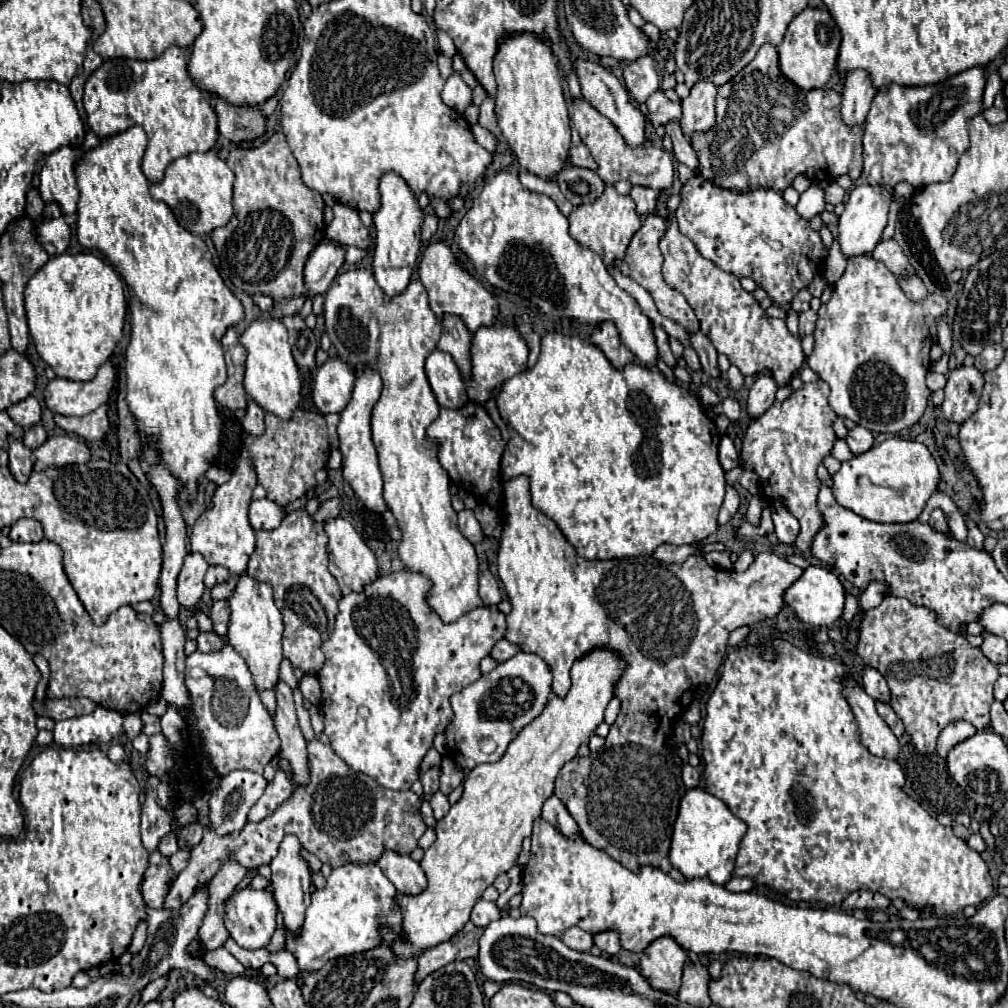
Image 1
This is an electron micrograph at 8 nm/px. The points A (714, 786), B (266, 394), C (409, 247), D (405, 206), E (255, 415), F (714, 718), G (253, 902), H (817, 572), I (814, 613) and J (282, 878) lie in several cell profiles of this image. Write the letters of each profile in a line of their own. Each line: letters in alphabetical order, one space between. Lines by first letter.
A F
B
C D
E
G
H I
J

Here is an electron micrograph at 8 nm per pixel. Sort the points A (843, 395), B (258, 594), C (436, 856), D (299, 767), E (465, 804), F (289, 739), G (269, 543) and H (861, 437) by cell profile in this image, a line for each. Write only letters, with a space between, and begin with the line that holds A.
A
B
C E
D F
G
H

